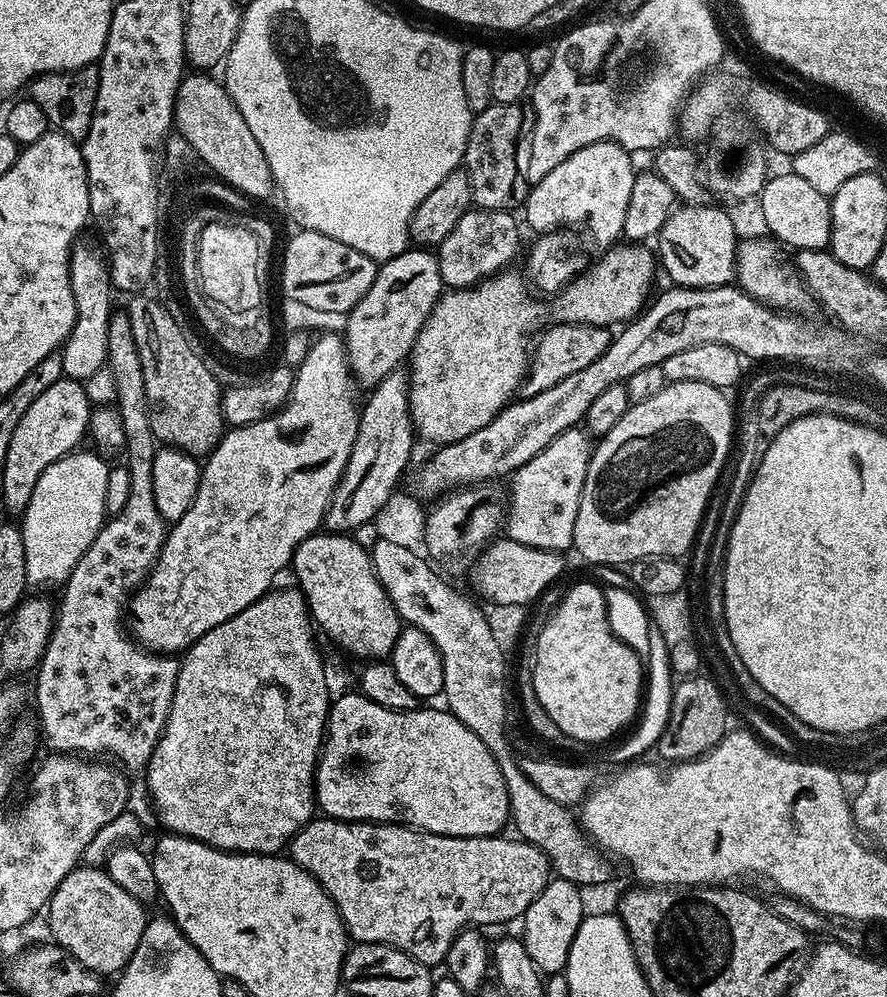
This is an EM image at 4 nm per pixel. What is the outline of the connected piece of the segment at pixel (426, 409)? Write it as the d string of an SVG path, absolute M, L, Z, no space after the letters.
M512 271L497 272L472 287L445 291L412 344L412 368L407 369L408 401L412 426L415 435L424 439L421 441L443 446L466 438L466 434L482 430L521 391L528 374L530 341L545 327L546 321L541 301L530 291L525 277Z

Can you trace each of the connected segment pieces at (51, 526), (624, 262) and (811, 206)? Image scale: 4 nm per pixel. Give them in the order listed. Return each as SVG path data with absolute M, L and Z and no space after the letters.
M77 450L69 452L58 462L46 466L34 486L34 494L30 494L30 502L22 513L22 542L26 545L26 578L29 585L36 590L63 585L68 575L78 566L82 554L98 538L100 527L106 519L106 478L108 477L109 461L92 452Z
M624 242L609 247L601 256L604 257L585 276L577 275L555 297L557 321L620 326L635 320L644 311L653 295L652 283L656 280L656 272L658 276L658 260L653 249L651 252L640 242Z
M784 170L769 175L764 181L764 189L758 197L760 212L764 215L764 224L771 235L788 250L820 250L827 249L832 233L832 202L822 194L822 190L814 190L810 182L798 178L791 170Z

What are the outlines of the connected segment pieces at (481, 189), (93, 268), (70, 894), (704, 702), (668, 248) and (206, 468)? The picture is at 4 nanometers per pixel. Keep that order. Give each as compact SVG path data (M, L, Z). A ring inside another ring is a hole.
M494 102L486 110L475 113L462 161L470 178L472 203L475 207L485 210L516 210L528 199L530 185L527 179L522 178L521 161L516 161L516 143L525 139L529 120L529 113L523 103Z
M83 242L73 245L71 252L71 290L74 291L76 320L71 334L60 353L63 358L64 376L85 382L96 371L105 367L109 350L109 320L114 311L112 280L105 257Z
M78 866L54 890L48 900L46 915L52 939L84 968L100 973L101 977L119 974L130 962L146 923L145 905L135 900L110 874L100 866Z
M703 674L689 675L681 679L672 690L672 705L668 721L664 727L664 732L657 738L654 749L655 755L661 756L659 759L664 762L679 762L681 760L697 760L702 754L706 754L716 745L729 731L728 711L729 705L726 703L721 688L717 686L714 679Z
M701 202L677 207L666 218L658 237L658 260L662 272L681 288L717 288L736 280L736 224L720 208Z
M328 332L317 340L315 337L295 374L288 401L278 411L241 428L229 427L219 444L207 453L190 510L167 529L152 573L132 594L130 632L137 644L165 654L180 654L191 648L202 634L262 599L275 585L276 575L291 565L296 547L308 536L317 535L323 525L324 512L346 470L354 438L358 438L362 404L356 401L358 385L348 368L344 341L337 333Z

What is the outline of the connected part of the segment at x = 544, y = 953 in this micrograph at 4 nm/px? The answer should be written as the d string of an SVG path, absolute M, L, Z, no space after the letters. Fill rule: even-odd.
M559 878L549 879L548 884L530 902L522 917L524 933L522 939L530 958L544 974L560 974L565 971L570 954L570 946L574 942L574 934L578 930L580 921L586 915L584 900L580 897L581 889L569 880Z

